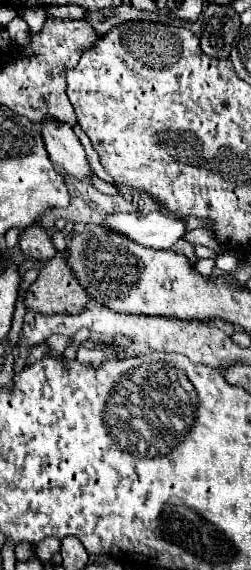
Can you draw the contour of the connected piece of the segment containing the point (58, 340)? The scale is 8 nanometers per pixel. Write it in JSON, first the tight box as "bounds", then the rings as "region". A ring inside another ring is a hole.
{"bounds":[46,334,70,358],"region":[[[54,334],[46,341],[46,343],[49,347],[48,354],[55,358],[59,358],[69,345],[70,338],[64,335]]]}

